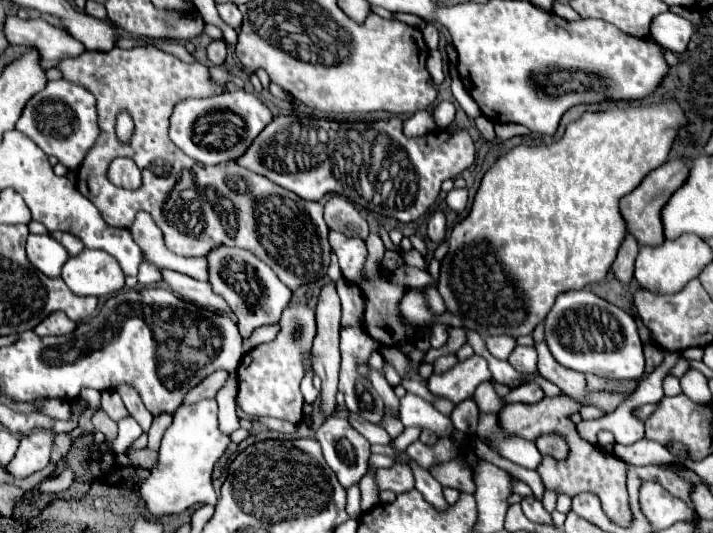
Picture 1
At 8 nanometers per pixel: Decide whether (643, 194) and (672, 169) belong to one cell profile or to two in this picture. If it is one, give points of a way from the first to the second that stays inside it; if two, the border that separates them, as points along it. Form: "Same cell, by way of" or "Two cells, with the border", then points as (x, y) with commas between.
Same cell, by way of (660, 186)

